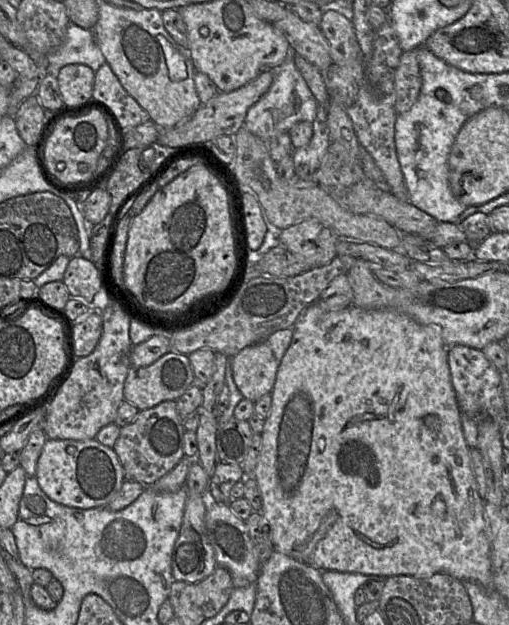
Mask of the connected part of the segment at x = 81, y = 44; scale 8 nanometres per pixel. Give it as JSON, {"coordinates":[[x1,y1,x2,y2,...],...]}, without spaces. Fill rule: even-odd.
{"coordinates":[[70,22,64,43,56,51,47,53,47,63,50,72,56,72,67,64,84,64,96,72,106,59,93,30]]}

